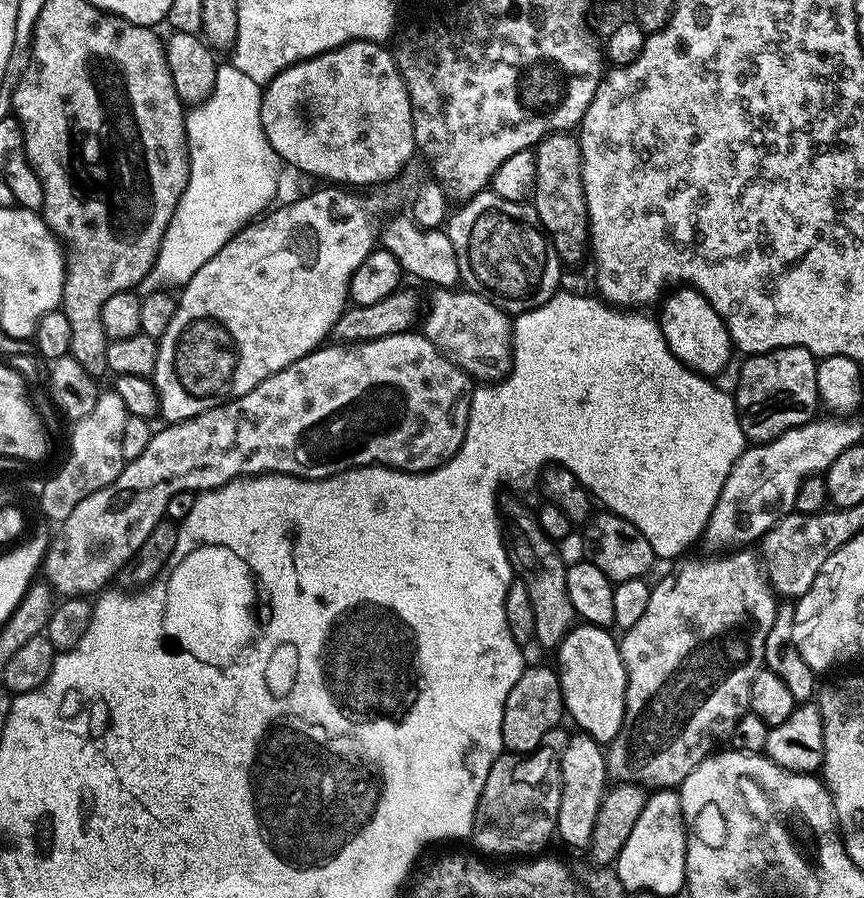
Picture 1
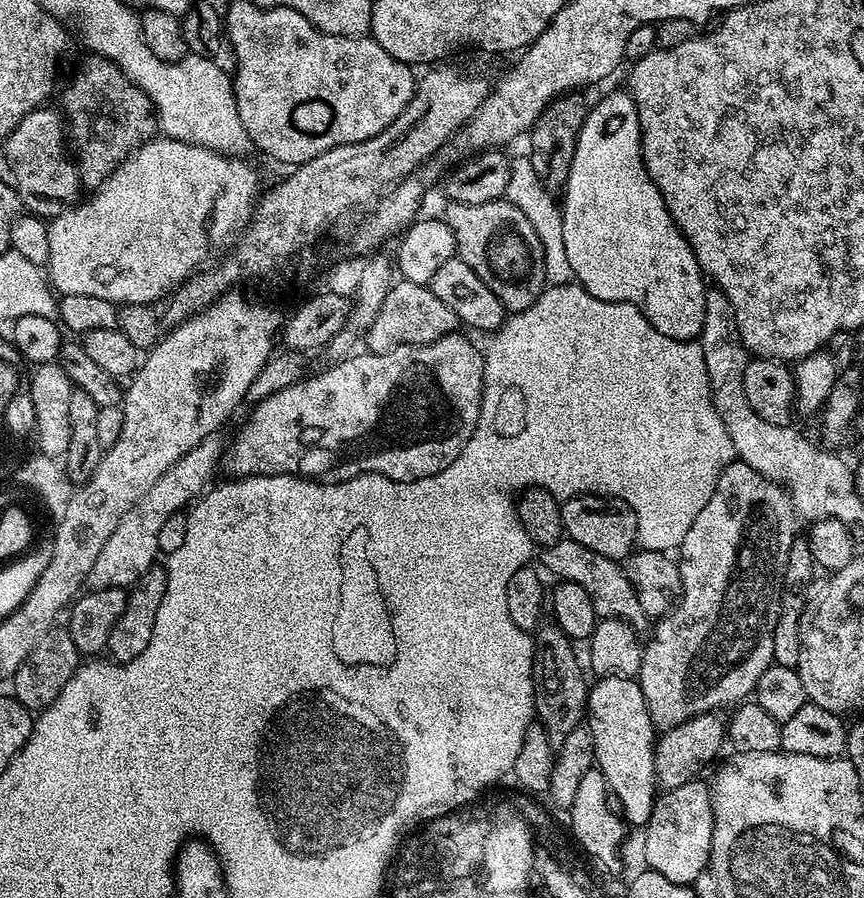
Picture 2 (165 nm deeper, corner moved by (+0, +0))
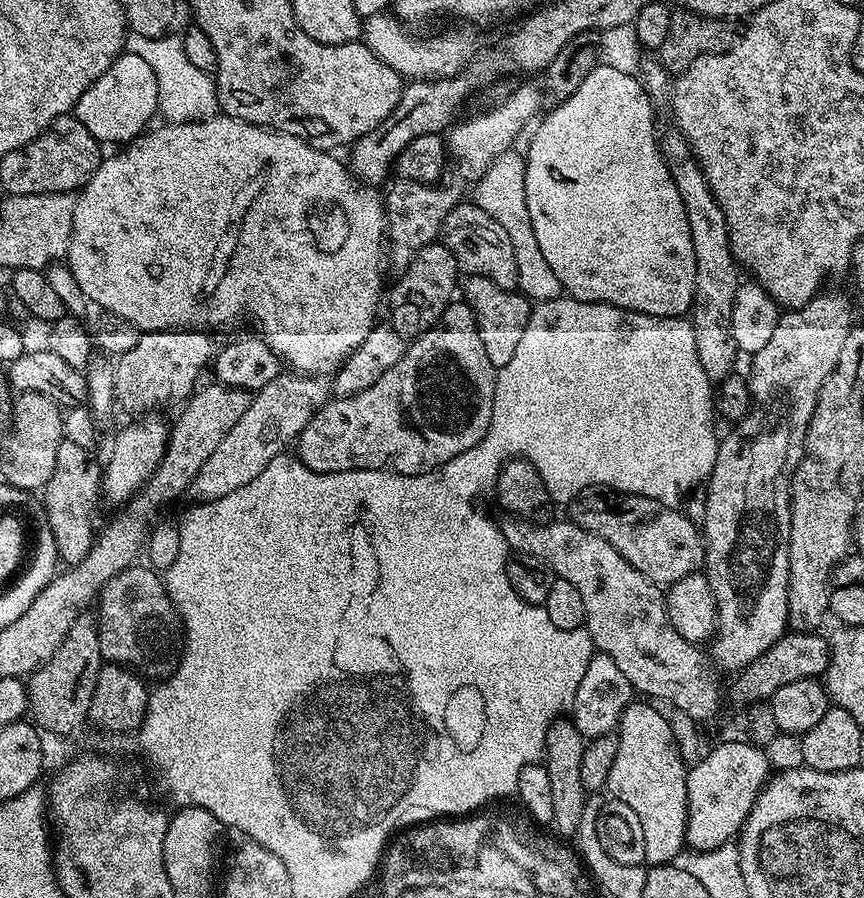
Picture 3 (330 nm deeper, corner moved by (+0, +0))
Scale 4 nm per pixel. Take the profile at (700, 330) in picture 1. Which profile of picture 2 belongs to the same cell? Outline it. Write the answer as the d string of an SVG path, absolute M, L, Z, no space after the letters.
M627 91L612 92L609 96L602 97L596 105L593 103L591 107L587 109L587 116L582 122L580 133L577 136L573 161L570 162L569 176L565 180L562 195L564 195L564 200L562 198L560 212L563 241L565 243L567 261L570 262L575 283L579 284L581 288L584 288L591 296L599 300L632 304L652 323L654 330L658 330L658 334L662 334L666 338L687 340L689 342L695 341L697 337L699 337L702 326L704 325L704 319L706 318L706 298L704 297L706 291L706 277L700 270L700 263L696 261L696 255L690 246L690 242L681 234L680 227L674 222L674 218L670 214L670 210L666 206L666 202L662 198L658 186L654 186L654 182L646 170L642 146L640 145L638 110L631 95L629 95Z

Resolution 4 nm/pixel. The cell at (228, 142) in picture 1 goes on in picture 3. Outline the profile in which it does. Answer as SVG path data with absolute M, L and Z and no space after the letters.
M132 32L126 40L126 51L138 54L138 58L146 58L150 62L150 70L158 80L157 106L159 115L170 124L189 124L206 120L217 115L220 103L216 97L216 82L209 73L198 70L186 58L183 42L179 35L143 36Z

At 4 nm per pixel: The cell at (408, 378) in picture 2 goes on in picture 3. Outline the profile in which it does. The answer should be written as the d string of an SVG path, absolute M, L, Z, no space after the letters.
M463 302L448 304L435 327L421 333L407 345L402 359L394 362L368 388L353 396L329 399L300 431L298 458L315 472L349 472L350 470L385 470L421 476L441 468L462 450L470 450L486 434L494 410L494 390L498 369L490 362L482 338L478 338L476 315Z

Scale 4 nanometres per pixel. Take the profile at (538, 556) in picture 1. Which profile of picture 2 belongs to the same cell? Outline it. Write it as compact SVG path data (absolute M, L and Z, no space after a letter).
M548 622L535 633L534 666L532 677L536 683L536 715L539 727L550 738L553 749L559 750L562 742L576 728L585 723L588 710L589 681L584 681L580 660L576 657L573 641L554 622Z

